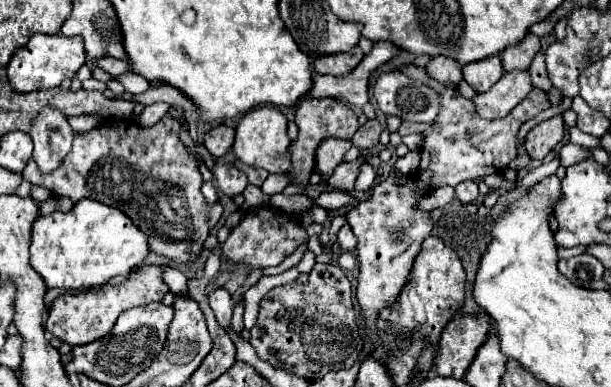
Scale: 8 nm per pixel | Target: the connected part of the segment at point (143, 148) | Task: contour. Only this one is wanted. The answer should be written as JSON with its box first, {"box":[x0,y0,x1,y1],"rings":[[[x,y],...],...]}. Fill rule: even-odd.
{"box":[23,115,223,263],"rings":[[[165,115],[153,127],[139,127],[129,121],[105,121],[87,133],[75,133],[73,149],[63,159],[63,163],[53,173],[41,173],[37,163],[31,159],[23,171],[25,179],[33,185],[41,185],[49,189],[53,195],[69,197],[73,203],[81,199],[95,199],[99,203],[119,207],[147,237],[149,237],[149,251],[161,257],[167,257],[173,263],[193,263],[203,253],[203,243],[209,237],[211,229],[221,219],[223,207],[219,203],[209,205],[201,195],[201,171],[197,161],[189,155],[189,151],[181,145],[177,133],[181,123],[171,115]],[[153,179],[155,189],[143,189],[143,181]]]}

